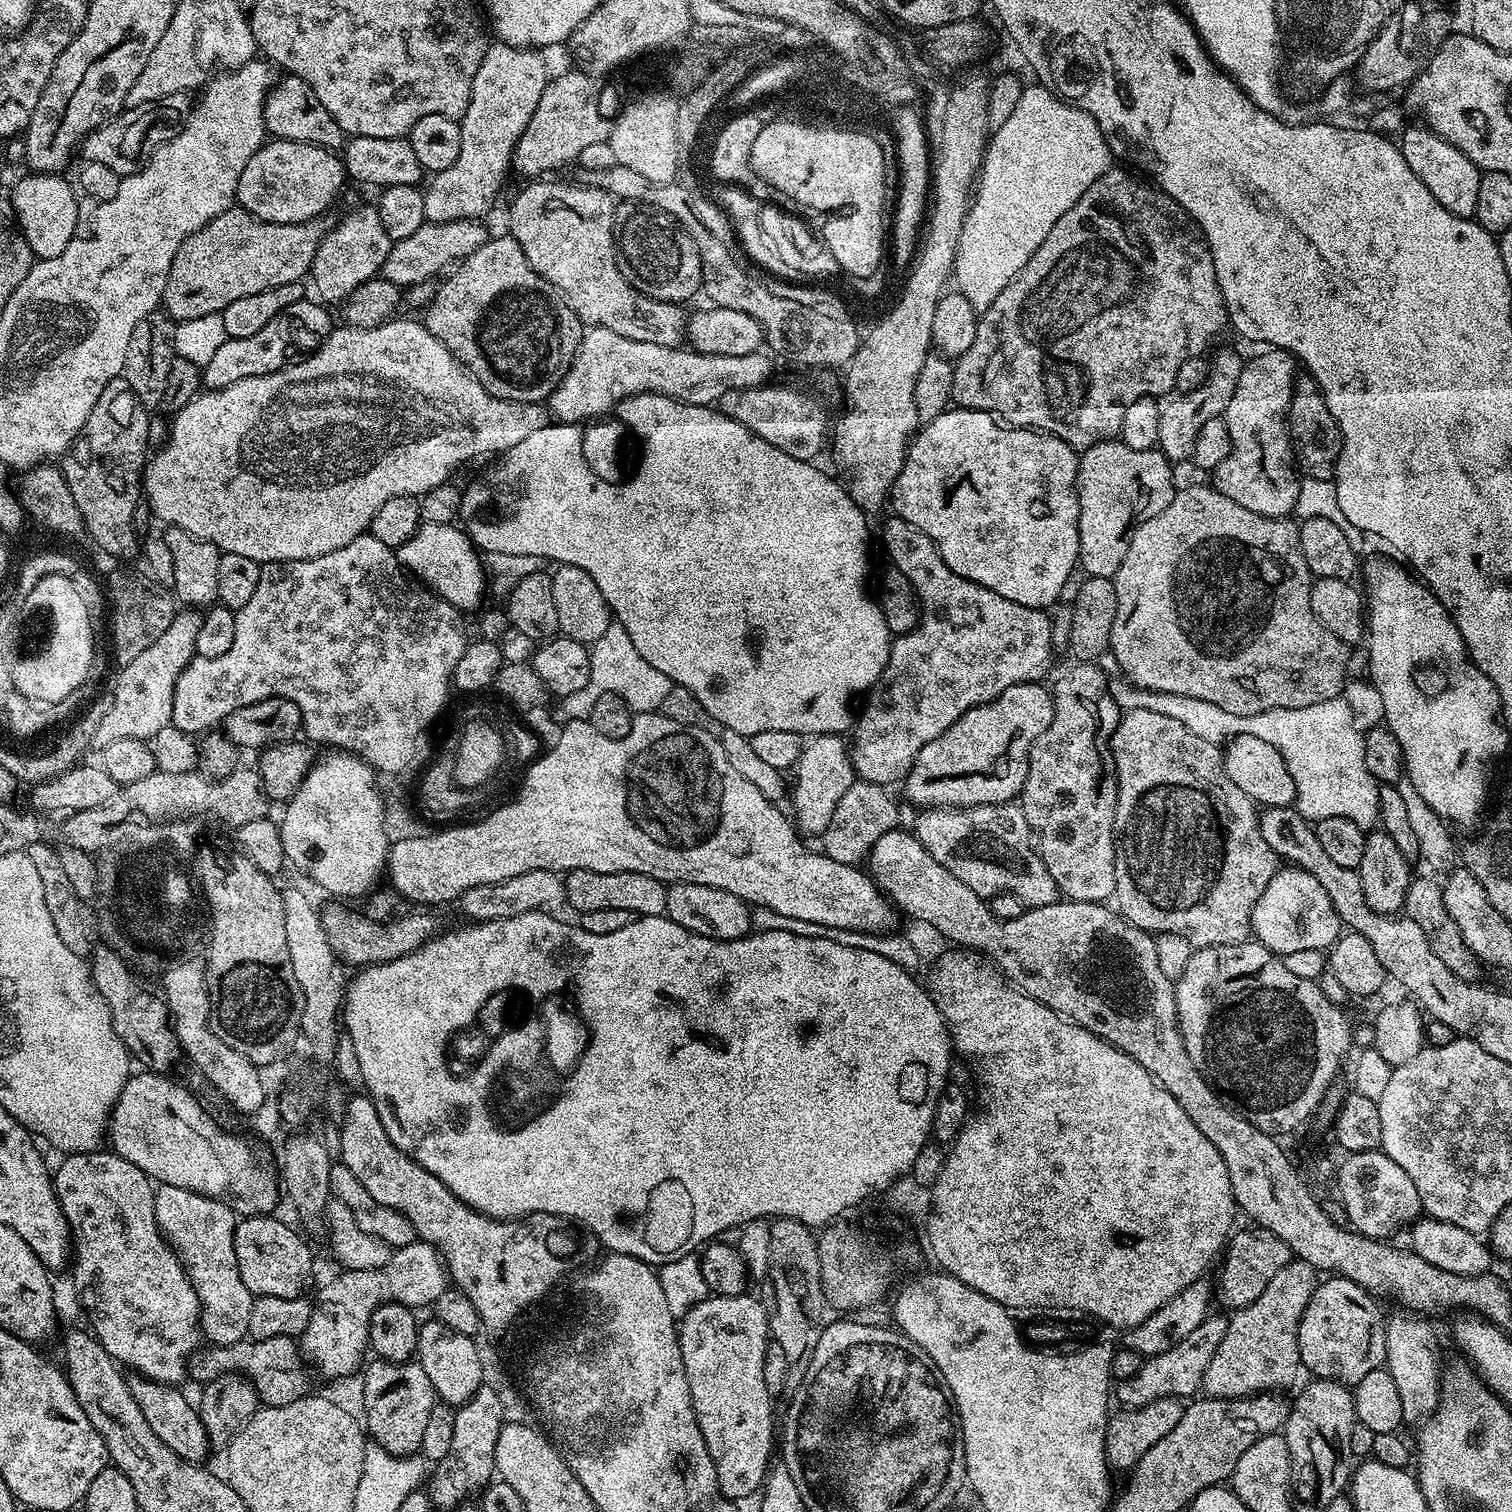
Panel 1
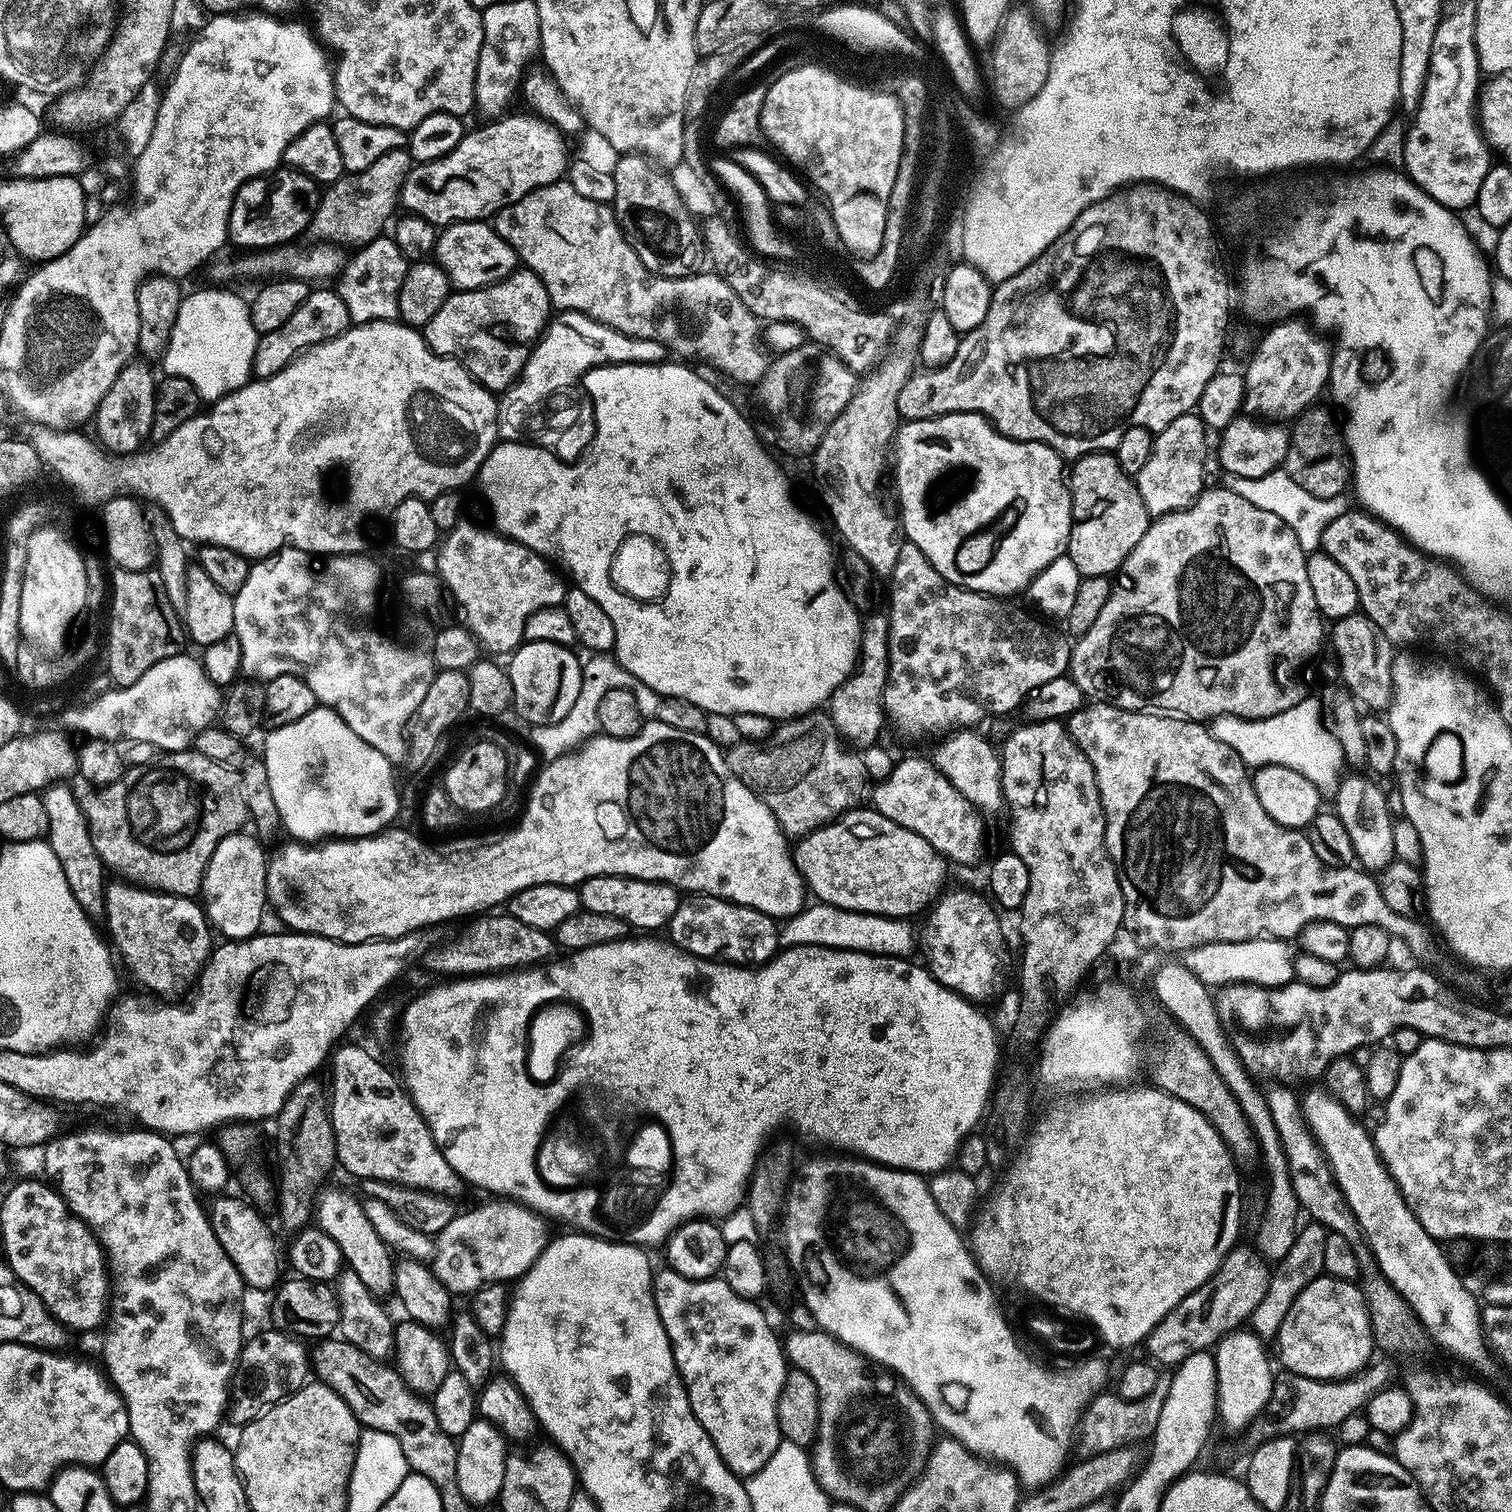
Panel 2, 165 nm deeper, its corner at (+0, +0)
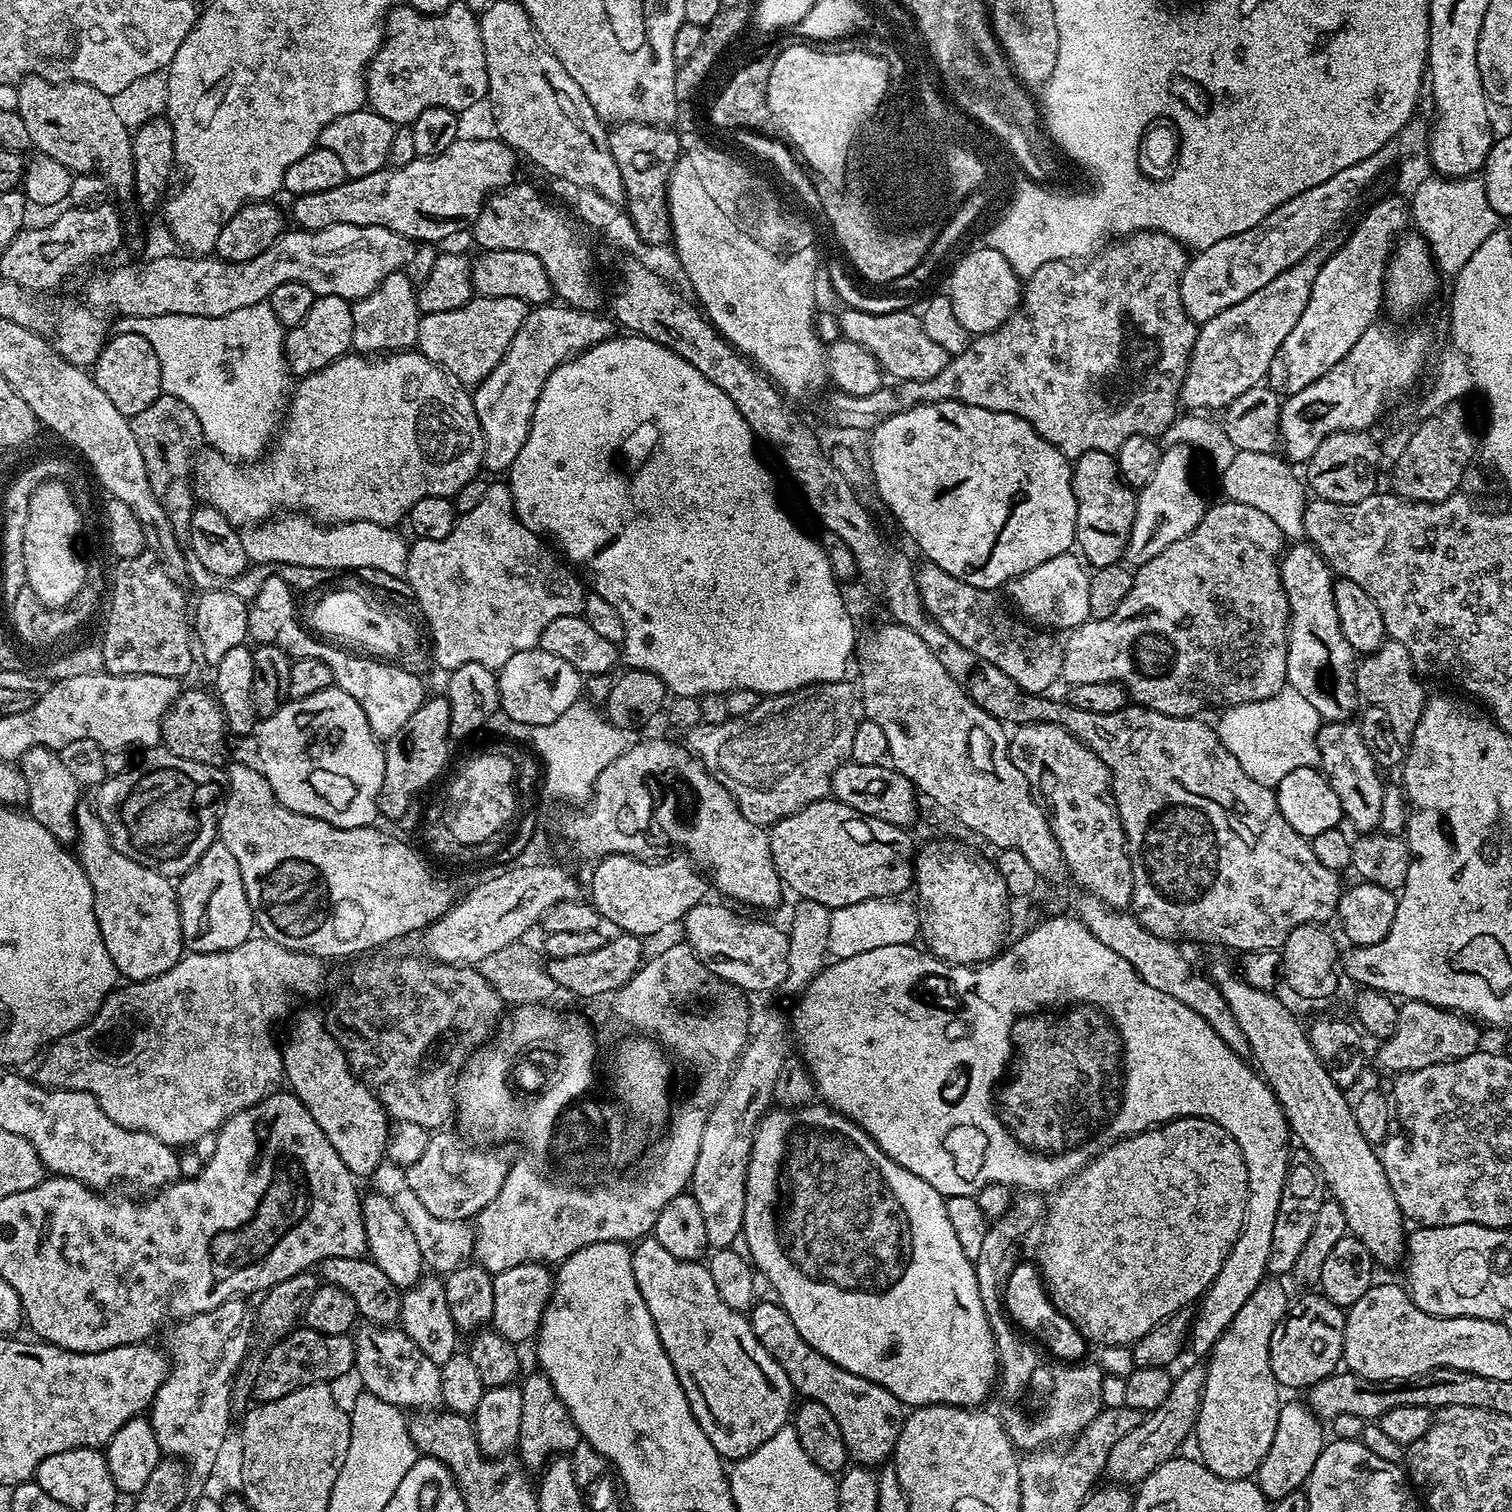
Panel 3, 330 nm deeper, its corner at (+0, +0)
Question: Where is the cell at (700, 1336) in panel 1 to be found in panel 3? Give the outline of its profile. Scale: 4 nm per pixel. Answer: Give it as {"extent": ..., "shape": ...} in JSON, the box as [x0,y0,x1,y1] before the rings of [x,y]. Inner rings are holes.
{"extent":[634,1238,794,1462],"shape":[[[654,1238],[641,1239],[635,1245],[634,1263],[636,1281],[656,1322],[660,1341],[680,1375],[684,1392],[692,1403],[692,1412],[712,1445],[728,1462],[738,1461],[758,1450],[758,1446],[774,1438],[774,1434],[778,1434],[778,1430],[785,1427],[793,1415],[794,1389],[786,1370],[782,1370],[782,1366],[769,1354],[766,1346],[762,1346],[762,1342],[754,1334],[751,1319],[745,1313],[735,1312],[730,1306],[726,1306],[707,1263],[678,1258]]]}

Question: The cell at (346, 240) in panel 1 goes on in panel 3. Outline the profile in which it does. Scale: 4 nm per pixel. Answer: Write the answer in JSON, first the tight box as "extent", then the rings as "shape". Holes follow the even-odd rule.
{"extent":[352,271,422,354],"shape":[[[407,271],[392,272],[369,296],[352,304],[354,334],[352,342],[360,354],[380,354],[385,350],[412,350],[417,347],[422,315],[416,301],[417,285]]]}

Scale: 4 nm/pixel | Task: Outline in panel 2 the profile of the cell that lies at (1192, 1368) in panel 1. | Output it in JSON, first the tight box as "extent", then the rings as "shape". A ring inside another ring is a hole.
{"extent":[1078,1386,1167,1456],"shape":[[[1156,1386],[1151,1390],[1145,1391],[1136,1400],[1127,1400],[1122,1398],[1115,1391],[1101,1391],[1096,1397],[1089,1402],[1088,1407],[1084,1410],[1084,1415],[1080,1418],[1078,1425],[1078,1444],[1085,1448],[1085,1453],[1097,1456],[1103,1452],[1109,1452],[1115,1448],[1127,1448],[1135,1445],[1135,1440],[1147,1441],[1155,1434],[1155,1427],[1158,1426],[1158,1418],[1162,1415],[1163,1400],[1167,1396],[1167,1387]]]}

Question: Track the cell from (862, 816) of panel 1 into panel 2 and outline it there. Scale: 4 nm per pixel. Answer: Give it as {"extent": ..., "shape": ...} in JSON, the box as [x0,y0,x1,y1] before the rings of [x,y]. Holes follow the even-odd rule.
{"extent":[726,710,870,838],"shape":[[[824,710],[781,723],[767,740],[733,744],[726,752],[733,774],[770,806],[789,838],[808,836],[865,803],[870,783],[860,756],[846,747]]]}

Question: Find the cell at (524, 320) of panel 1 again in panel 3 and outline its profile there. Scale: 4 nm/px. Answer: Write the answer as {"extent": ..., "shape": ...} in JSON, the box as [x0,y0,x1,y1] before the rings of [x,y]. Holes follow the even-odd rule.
{"extent":[416,295,529,385],"shape":[[[477,295],[458,310],[423,313],[416,339],[418,350],[461,385],[481,384],[502,362],[529,311],[529,305],[518,298]]]}

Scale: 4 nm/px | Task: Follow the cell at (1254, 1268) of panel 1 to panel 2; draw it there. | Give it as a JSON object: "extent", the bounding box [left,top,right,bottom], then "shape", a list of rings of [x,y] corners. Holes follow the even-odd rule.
{"extent":[1146,1247,1272,1366],"shape":[[[1255,1247],[1231,1248],[1216,1275],[1211,1276],[1202,1286],[1198,1286],[1198,1290],[1194,1290],[1188,1297],[1183,1298],[1182,1302],[1178,1302],[1154,1326],[1146,1339],[1148,1352],[1153,1356],[1151,1359],[1157,1365],[1177,1366],[1192,1354],[1209,1351],[1220,1343],[1224,1336],[1236,1331],[1250,1320],[1255,1307],[1266,1295],[1272,1275],[1269,1261],[1261,1256]]]}

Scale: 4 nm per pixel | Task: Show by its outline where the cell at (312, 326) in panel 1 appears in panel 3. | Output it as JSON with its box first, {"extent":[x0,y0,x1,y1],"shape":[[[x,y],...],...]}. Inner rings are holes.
{"extent":[284,296,354,378],"shape":[[[317,296],[310,314],[298,326],[287,329],[284,338],[284,359],[297,377],[303,378],[330,366],[338,358],[349,355],[353,347],[354,314],[352,304],[337,296]]]}

